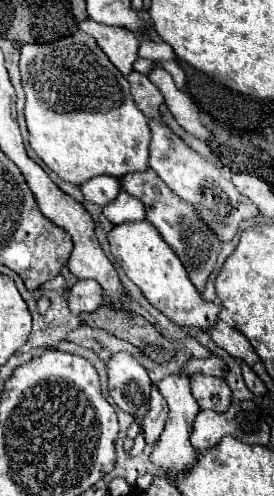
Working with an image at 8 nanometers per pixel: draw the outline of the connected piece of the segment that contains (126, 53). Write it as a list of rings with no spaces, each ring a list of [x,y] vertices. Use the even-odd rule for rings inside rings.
[[[91,17],[81,21],[79,29],[97,41],[97,45],[109,57],[109,61],[113,61],[113,65],[123,75],[131,71],[131,65],[137,59],[137,47],[139,47],[139,39],[135,37],[133,31],[127,31],[123,27],[109,27],[109,25],[91,21]]]

